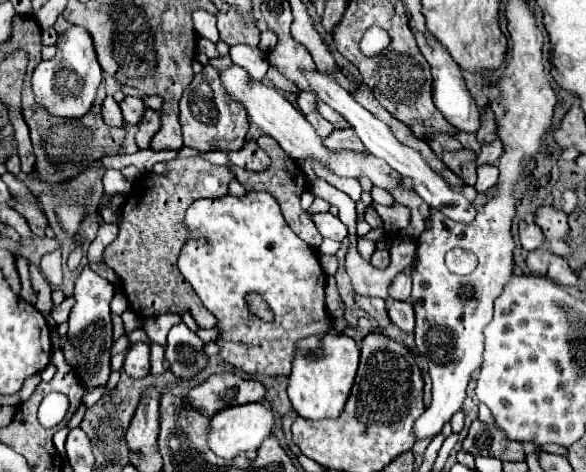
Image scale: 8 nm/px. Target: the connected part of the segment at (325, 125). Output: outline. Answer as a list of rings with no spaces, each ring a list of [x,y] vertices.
[[[313,111],[313,113],[309,113],[309,115],[305,115],[305,119],[307,121],[311,121],[311,127],[317,131],[317,135],[319,137],[329,137],[329,131],[333,131],[333,125],[329,123],[329,121],[325,121],[317,111]]]

